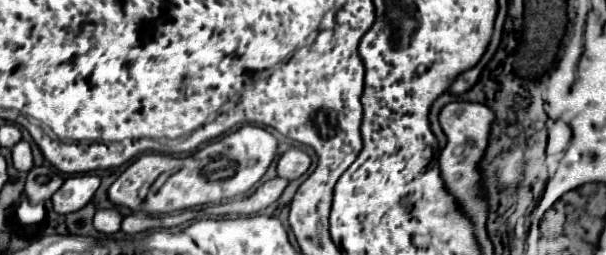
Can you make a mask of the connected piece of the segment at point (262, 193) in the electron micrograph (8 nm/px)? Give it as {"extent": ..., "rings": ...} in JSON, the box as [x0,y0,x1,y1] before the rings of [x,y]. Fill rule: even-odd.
{"extent":[219,178,287,216],"rings":[[[273,178],[267,180],[265,184],[261,184],[249,198],[245,200],[237,200],[237,202],[227,202],[223,206],[219,206],[219,216],[249,216],[249,214],[257,214],[259,210],[267,208],[269,204],[277,202],[279,196],[283,194],[283,190],[287,188],[287,180],[285,178]]]}

